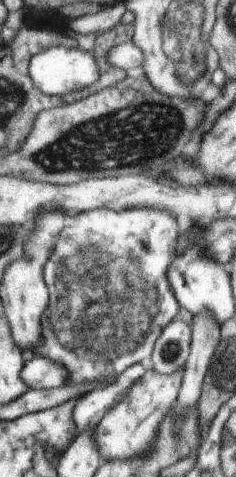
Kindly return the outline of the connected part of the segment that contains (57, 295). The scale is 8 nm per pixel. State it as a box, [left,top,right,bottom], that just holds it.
[31,208,182,386]

